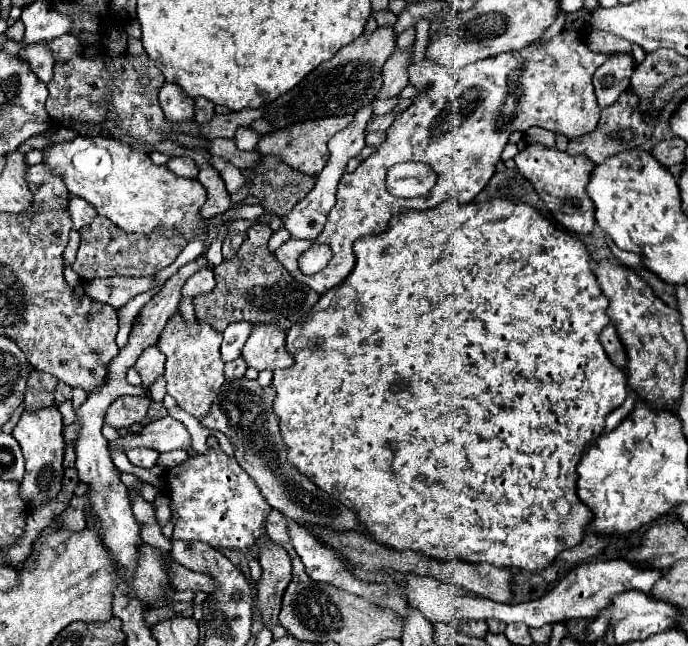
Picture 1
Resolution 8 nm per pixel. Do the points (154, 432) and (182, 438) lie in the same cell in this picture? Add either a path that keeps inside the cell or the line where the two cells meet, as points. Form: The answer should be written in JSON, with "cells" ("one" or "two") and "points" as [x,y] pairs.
{"cells":"one","points":[[168,438]]}

